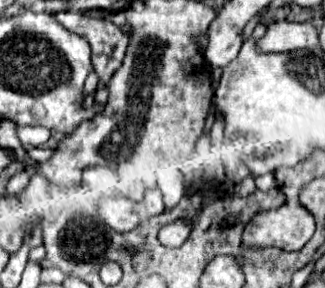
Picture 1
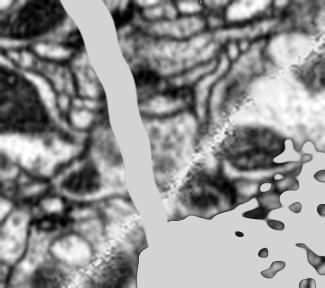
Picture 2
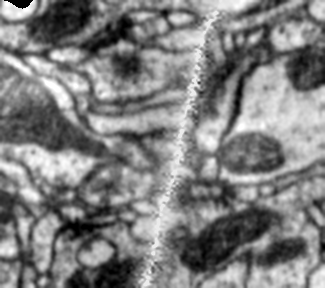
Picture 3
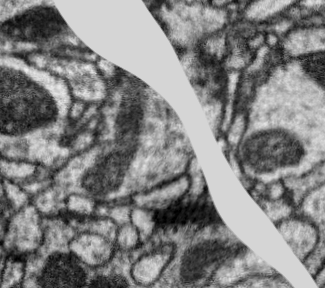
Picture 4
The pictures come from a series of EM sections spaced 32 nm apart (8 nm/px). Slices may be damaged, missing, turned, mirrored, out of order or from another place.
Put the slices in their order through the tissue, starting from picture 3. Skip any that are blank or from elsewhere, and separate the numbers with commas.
3, 2, 4, 1

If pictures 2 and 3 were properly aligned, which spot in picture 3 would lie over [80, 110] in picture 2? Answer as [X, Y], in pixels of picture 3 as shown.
[99, 115]

